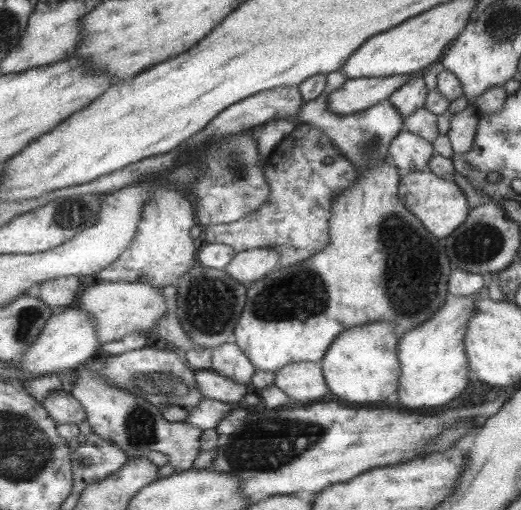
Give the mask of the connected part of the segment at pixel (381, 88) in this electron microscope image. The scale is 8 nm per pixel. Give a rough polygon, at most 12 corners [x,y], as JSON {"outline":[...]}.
{"outline":[[417,74],[349,79],[329,96],[353,115],[389,99]]}

